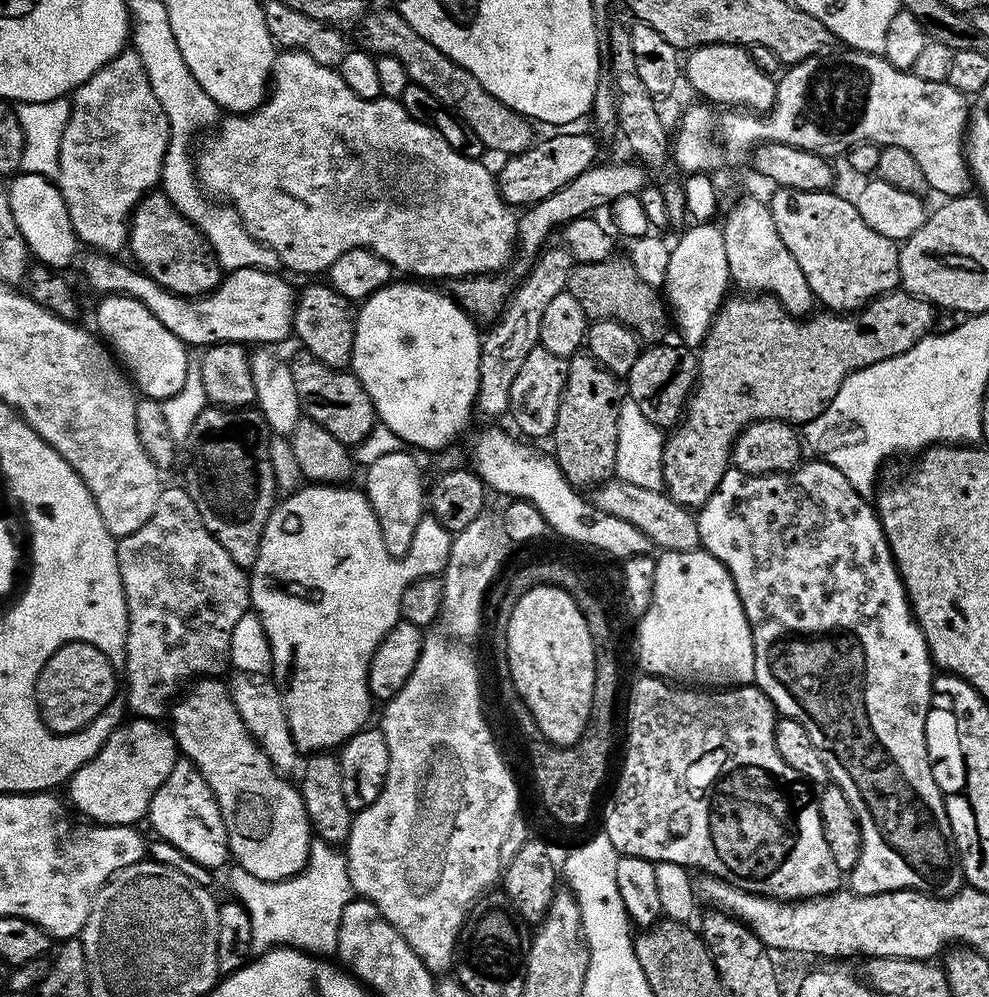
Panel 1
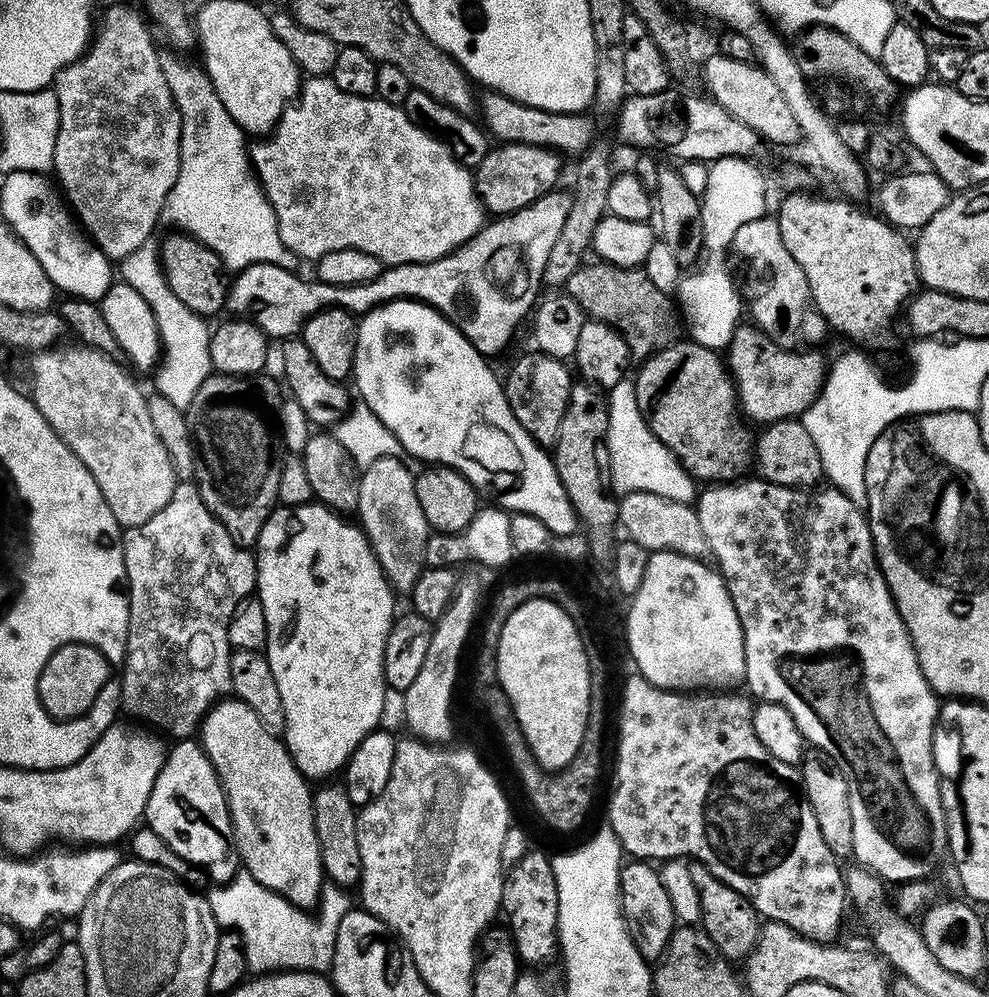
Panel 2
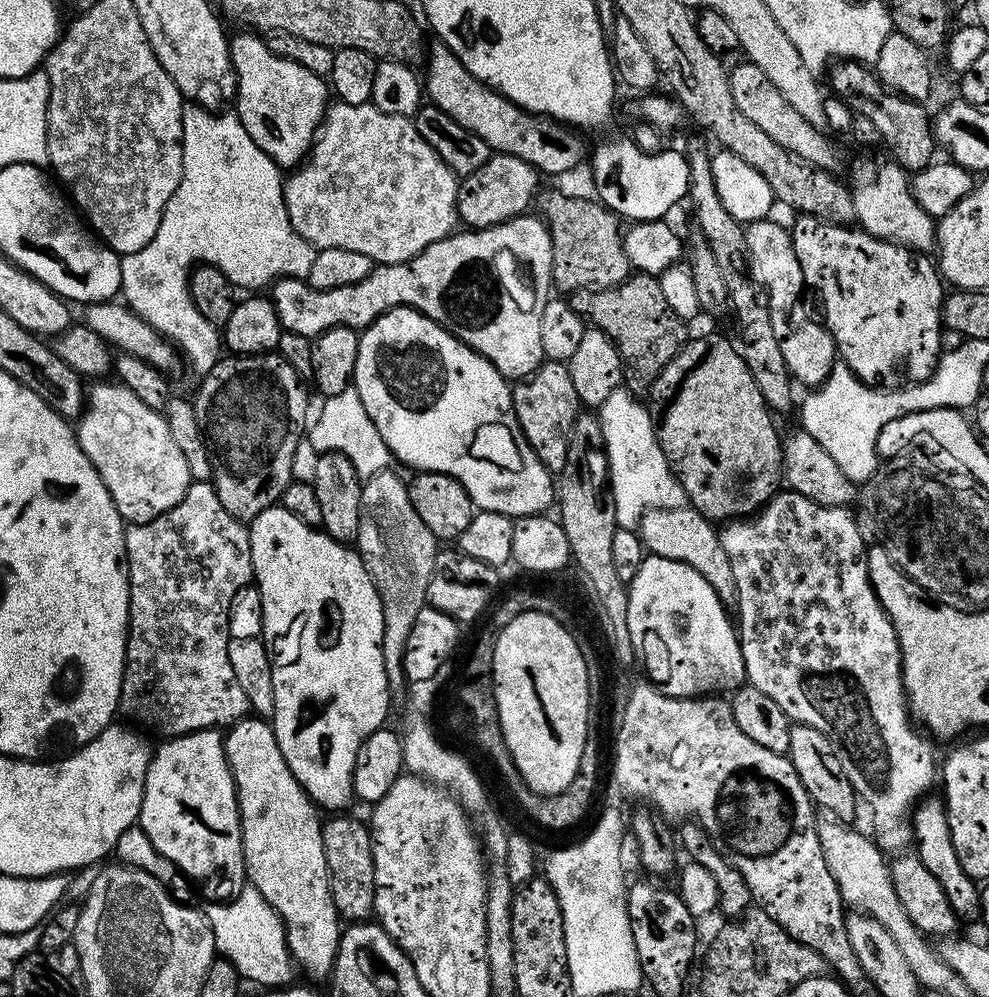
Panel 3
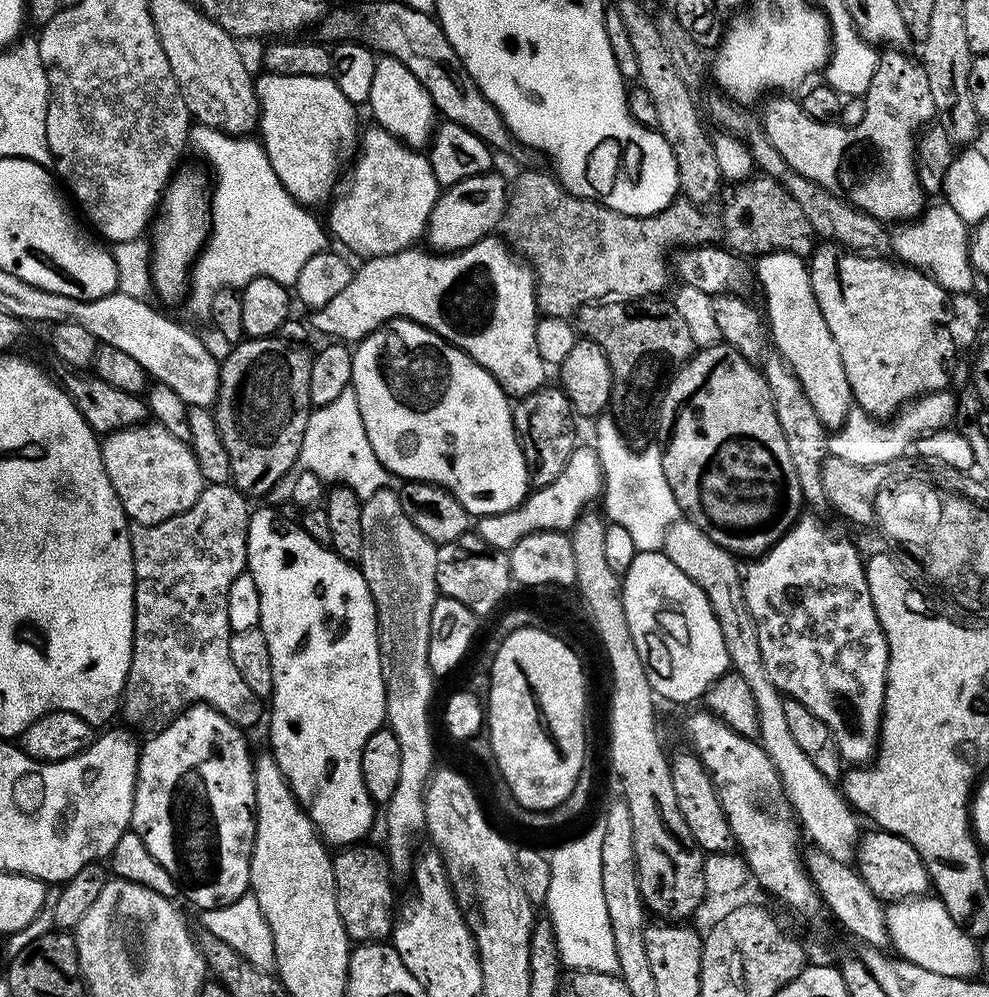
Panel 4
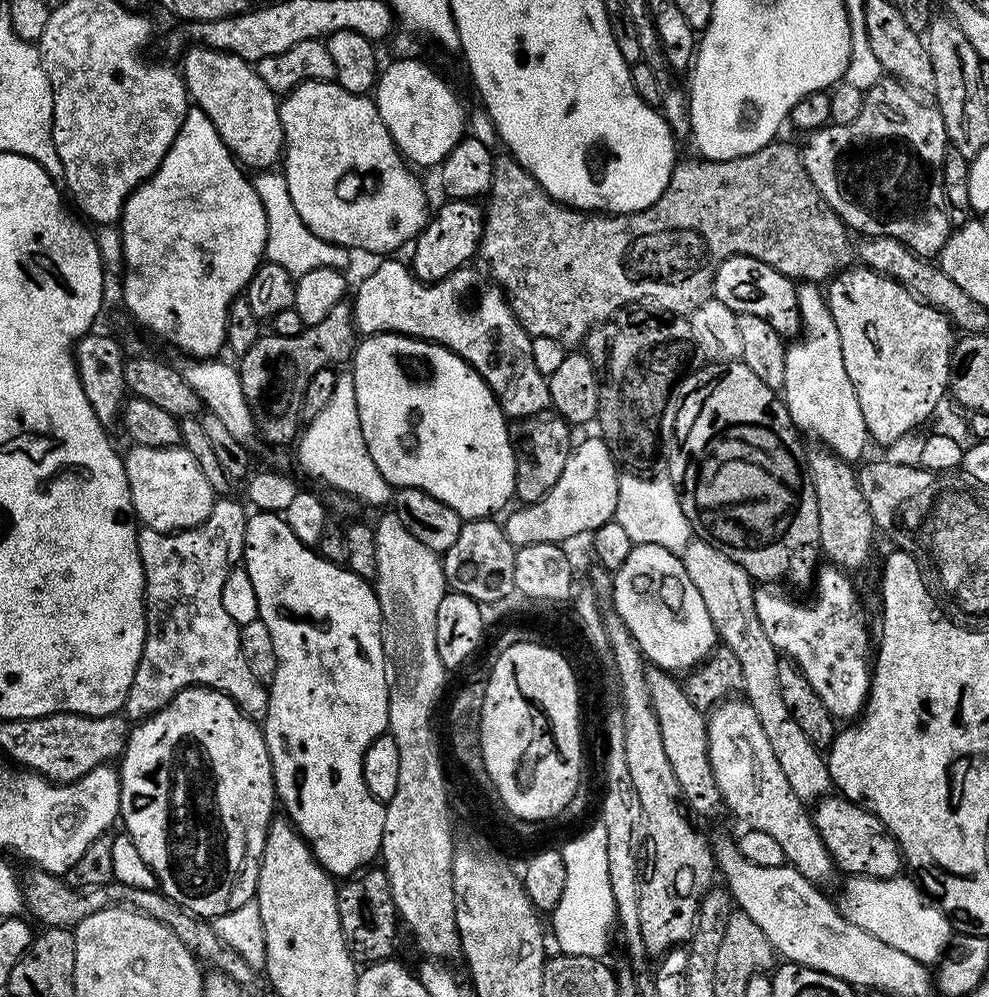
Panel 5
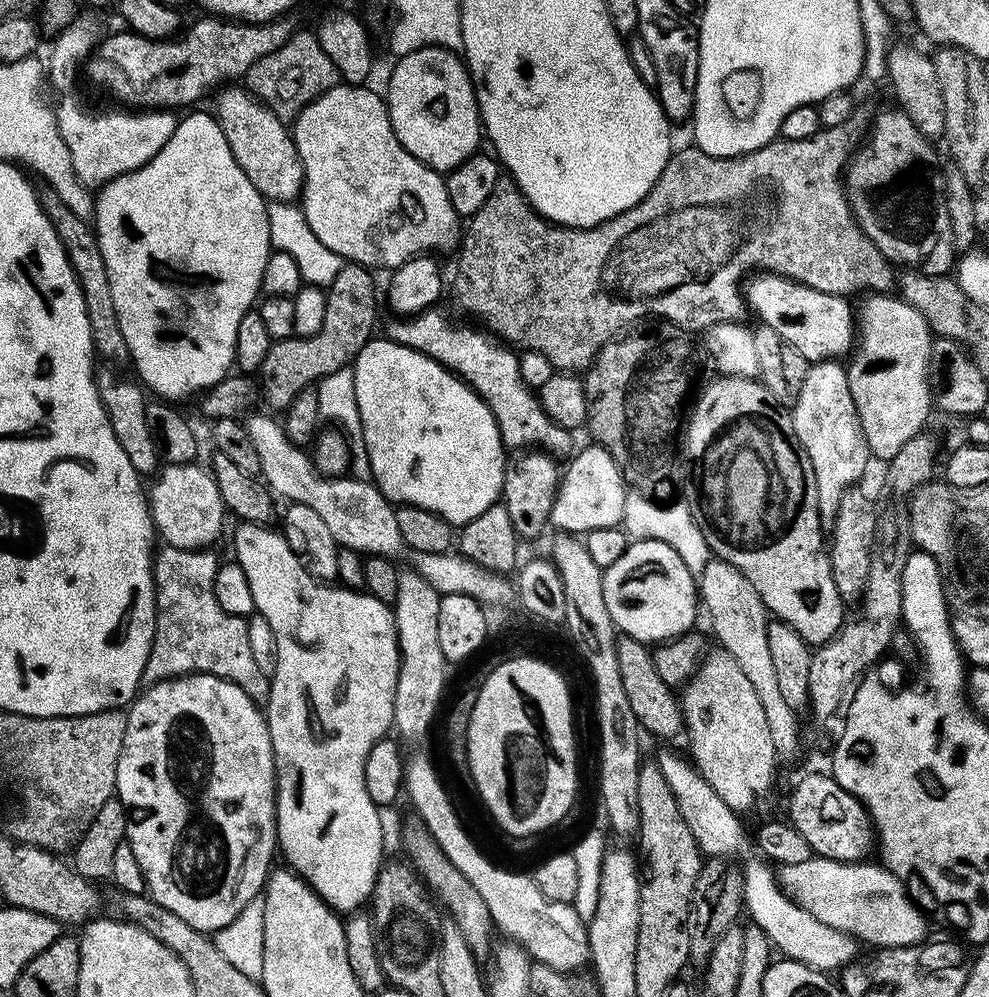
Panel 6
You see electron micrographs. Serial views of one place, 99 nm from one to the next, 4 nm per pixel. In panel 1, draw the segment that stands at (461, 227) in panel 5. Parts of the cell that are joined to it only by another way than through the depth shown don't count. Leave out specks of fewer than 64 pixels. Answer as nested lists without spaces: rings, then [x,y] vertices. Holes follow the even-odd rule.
[[[564,130],[561,136],[548,136],[545,140],[537,139],[532,147],[527,148],[525,152],[518,153],[517,156],[507,157],[501,166],[500,172],[495,173],[496,187],[500,189],[500,196],[509,206],[531,206],[537,204],[542,198],[550,198],[550,194],[554,194],[554,190],[562,190],[562,186],[566,186],[566,182],[574,182],[574,178],[578,178],[578,174],[582,174],[586,169],[591,168],[597,163],[596,156],[596,140],[595,135],[587,136],[584,132],[568,132],[572,130]]]

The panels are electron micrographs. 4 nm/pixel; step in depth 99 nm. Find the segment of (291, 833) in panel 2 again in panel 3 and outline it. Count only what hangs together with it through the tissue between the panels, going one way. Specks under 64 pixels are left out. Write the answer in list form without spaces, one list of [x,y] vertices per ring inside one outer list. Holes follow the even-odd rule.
[[[267,719],[237,720],[224,736],[224,753],[236,783],[247,883],[256,888],[258,894],[262,894],[262,898],[266,898],[266,902],[270,902],[272,909],[280,915],[288,949],[297,969],[312,980],[327,981],[332,975],[336,952],[340,948],[342,921],[330,894],[326,850],[322,850],[321,813],[298,778],[294,778],[290,766],[286,766],[286,758],[282,758],[282,750],[278,750],[278,738]]]

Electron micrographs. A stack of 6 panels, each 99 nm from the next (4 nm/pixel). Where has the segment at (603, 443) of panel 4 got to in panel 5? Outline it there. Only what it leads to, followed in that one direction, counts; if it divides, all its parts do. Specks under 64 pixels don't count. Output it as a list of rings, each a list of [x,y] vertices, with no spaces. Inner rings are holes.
[[[621,475],[613,519],[625,528],[625,533],[629,535],[633,545],[658,545],[679,556],[688,549],[694,536],[689,520],[682,513],[676,487],[667,478],[647,480],[644,476]]]

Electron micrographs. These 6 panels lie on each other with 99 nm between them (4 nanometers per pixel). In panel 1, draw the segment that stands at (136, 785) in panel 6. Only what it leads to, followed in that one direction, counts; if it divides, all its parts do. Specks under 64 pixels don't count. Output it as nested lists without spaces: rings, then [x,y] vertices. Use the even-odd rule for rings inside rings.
[[[177,759],[162,786],[158,786],[148,807],[147,819],[152,820],[152,828],[159,839],[178,846],[178,850],[194,858],[194,862],[213,870],[223,869],[229,863],[228,835],[218,802],[210,786],[206,786],[206,778],[202,778],[189,760]]]

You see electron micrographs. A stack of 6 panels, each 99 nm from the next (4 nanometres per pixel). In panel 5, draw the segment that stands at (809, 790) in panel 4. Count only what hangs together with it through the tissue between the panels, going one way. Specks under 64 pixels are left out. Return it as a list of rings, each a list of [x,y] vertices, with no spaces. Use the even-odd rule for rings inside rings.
[[[699,538],[691,541],[682,559],[686,574],[690,574],[690,582],[698,586],[698,594],[702,594],[702,602],[706,602],[706,610],[710,614],[710,622],[716,628],[717,637],[722,641],[723,647],[734,650],[738,657],[744,679],[743,695],[748,704],[754,706],[754,712],[762,722],[762,730],[766,730],[766,739],[774,750],[774,758],[778,758],[778,766],[782,766],[782,774],[786,774],[786,782],[790,782],[790,790],[794,790],[794,794],[798,794],[798,798],[805,802],[819,800],[833,787],[828,762],[821,749],[815,748],[810,738],[802,734],[798,722],[790,718],[790,710],[786,710],[782,690],[778,690],[781,657],[770,638],[766,638],[762,622],[758,622],[752,577],[746,574],[746,570],[742,570],[742,566],[738,566],[738,562],[730,562],[730,558],[722,554],[722,550]]]

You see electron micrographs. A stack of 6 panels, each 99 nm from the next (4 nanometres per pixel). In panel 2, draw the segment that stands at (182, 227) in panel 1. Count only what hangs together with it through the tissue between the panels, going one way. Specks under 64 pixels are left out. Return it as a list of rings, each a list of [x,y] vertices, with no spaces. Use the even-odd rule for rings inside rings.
[[[172,234],[164,240],[164,245],[159,245],[158,259],[160,267],[164,269],[164,277],[178,297],[178,302],[186,306],[191,312],[201,318],[208,316],[219,317],[225,311],[228,303],[228,290],[230,287],[230,272],[221,256],[214,254],[210,246],[201,240],[187,234]]]

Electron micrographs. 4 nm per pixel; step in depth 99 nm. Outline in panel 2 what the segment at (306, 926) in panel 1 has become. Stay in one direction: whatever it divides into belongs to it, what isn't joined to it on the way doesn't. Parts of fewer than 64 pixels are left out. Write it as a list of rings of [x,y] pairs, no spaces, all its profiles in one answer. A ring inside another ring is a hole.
[[[243,870],[237,871],[233,880],[229,880],[227,884],[216,884],[212,889],[210,888],[206,892],[210,910],[221,929],[236,932],[242,938],[249,973],[319,972],[324,974],[331,969],[334,962],[334,942],[338,942],[338,925],[350,911],[349,893],[345,889],[335,886],[325,887],[320,893],[320,903],[313,914],[311,911],[294,906],[285,896],[271,892],[266,886],[258,883],[249,872]]]

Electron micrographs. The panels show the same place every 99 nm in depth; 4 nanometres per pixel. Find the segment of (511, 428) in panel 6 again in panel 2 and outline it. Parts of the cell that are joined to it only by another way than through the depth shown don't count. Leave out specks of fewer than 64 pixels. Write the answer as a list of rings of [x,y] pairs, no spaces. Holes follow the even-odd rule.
[[[560,191],[545,192],[530,202],[530,206],[493,219],[493,224],[492,221],[485,223],[473,240],[468,240],[462,247],[455,248],[442,258],[417,264],[394,264],[385,267],[378,278],[374,278],[374,282],[362,282],[358,286],[330,286],[315,278],[303,280],[295,276],[297,273],[293,269],[277,264],[251,264],[249,268],[240,268],[237,276],[235,273],[228,290],[227,311],[233,317],[253,320],[269,338],[289,338],[303,333],[304,323],[327,308],[344,308],[353,314],[363,314],[381,308],[391,300],[418,300],[431,308],[437,308],[485,358],[493,358],[511,342],[516,327],[533,315],[538,303],[550,250],[554,242],[558,242],[558,234],[562,234],[562,222],[566,222],[572,205],[571,191]]]

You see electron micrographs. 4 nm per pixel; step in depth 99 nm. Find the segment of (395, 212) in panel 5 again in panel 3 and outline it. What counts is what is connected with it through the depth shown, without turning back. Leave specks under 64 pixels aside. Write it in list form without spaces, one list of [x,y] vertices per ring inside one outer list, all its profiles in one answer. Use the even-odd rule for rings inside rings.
[[[240,30],[237,33],[230,40],[232,65],[236,71],[234,114],[240,119],[242,126],[246,126],[246,134],[254,138],[256,145],[274,161],[277,168],[295,169],[307,157],[312,141],[324,123],[324,114],[330,103],[329,85],[318,74],[310,74],[306,66],[298,66],[298,62],[290,62],[273,54],[268,49],[267,39],[261,38],[257,33],[251,30]]]

